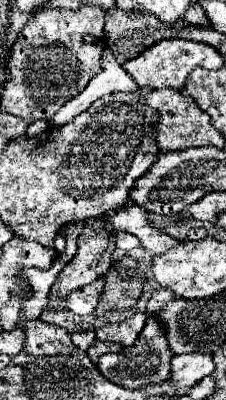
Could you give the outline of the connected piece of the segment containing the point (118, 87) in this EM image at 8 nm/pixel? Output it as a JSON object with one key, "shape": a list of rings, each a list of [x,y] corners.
{"shape":[[[88,37],[88,43],[96,43],[96,45],[104,47],[104,51],[102,51],[102,71],[98,75],[94,75],[92,83],[88,83],[88,87],[78,97],[70,99],[68,103],[64,103],[60,107],[60,111],[52,117],[50,127],[62,127],[64,123],[68,123],[76,115],[80,115],[80,111],[86,111],[90,107],[90,103],[94,103],[96,99],[104,97],[104,95],[142,91],[140,85],[134,83],[134,79],[122,69],[122,65],[116,61],[112,51],[108,51],[106,39]]]}

